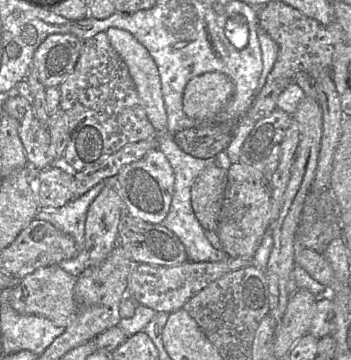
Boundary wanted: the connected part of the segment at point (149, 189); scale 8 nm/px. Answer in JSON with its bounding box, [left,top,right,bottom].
[115,148,174,224]

